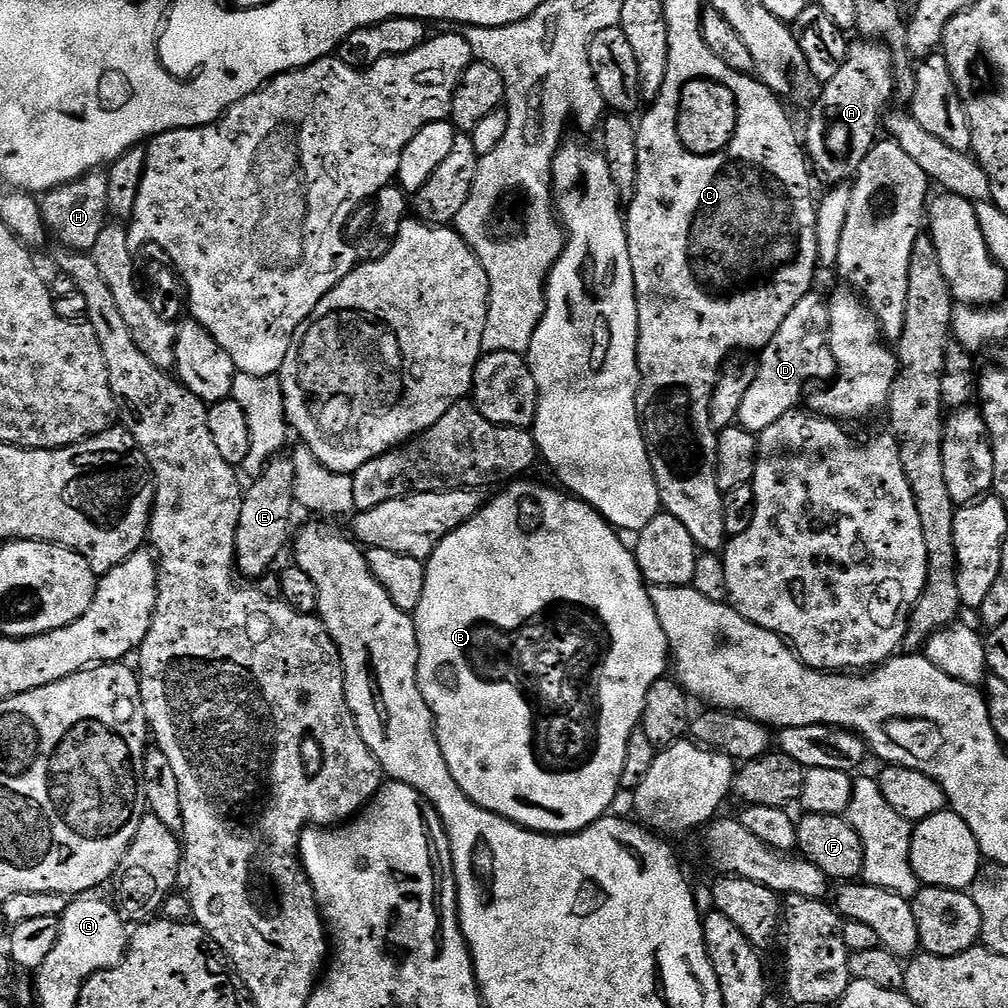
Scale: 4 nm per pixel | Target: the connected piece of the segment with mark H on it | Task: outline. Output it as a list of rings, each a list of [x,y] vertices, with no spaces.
[[[97,170],[43,193],[40,213],[45,229],[51,235],[53,232],[65,244],[65,249],[91,253],[94,242],[98,242],[98,234],[102,234],[104,227],[110,222],[109,202],[107,171]]]

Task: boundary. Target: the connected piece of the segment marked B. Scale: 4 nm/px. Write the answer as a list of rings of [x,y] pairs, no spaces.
[[[520,478],[515,482],[509,483],[505,492],[500,492],[492,501],[485,503],[458,530],[446,534],[442,542],[433,550],[432,555],[426,561],[426,582],[422,586],[422,602],[418,602],[414,613],[416,622],[416,641],[418,642],[418,666],[416,667],[416,677],[418,686],[422,690],[422,698],[426,706],[432,712],[432,719],[436,726],[436,737],[440,743],[442,754],[446,758],[446,766],[458,782],[458,786],[469,796],[478,806],[490,810],[494,814],[504,816],[508,820],[513,820],[516,824],[521,824],[523,828],[529,828],[531,832],[547,832],[549,834],[567,834],[570,832],[581,832],[583,828],[589,828],[596,820],[609,811],[608,808],[616,800],[616,791],[621,791],[622,770],[626,762],[626,742],[630,742],[630,734],[641,723],[644,715],[644,703],[646,694],[654,682],[665,679],[667,670],[670,668],[670,653],[668,650],[668,639],[662,630],[662,622],[658,622],[658,614],[652,605],[651,591],[646,587],[644,576],[638,570],[636,557],[633,549],[623,544],[621,533],[613,528],[596,509],[591,508],[587,502],[578,497],[561,490],[559,487],[551,488],[548,484],[535,484],[529,478]]]

